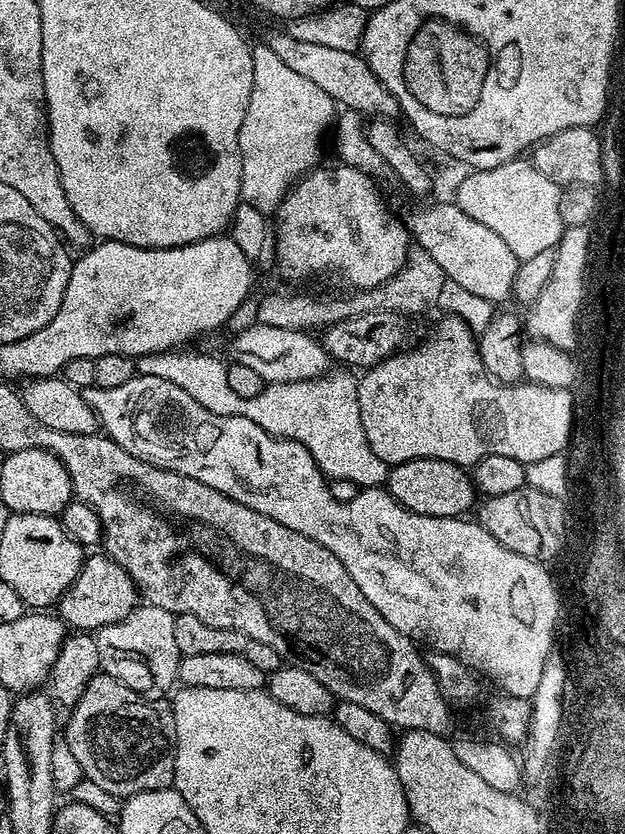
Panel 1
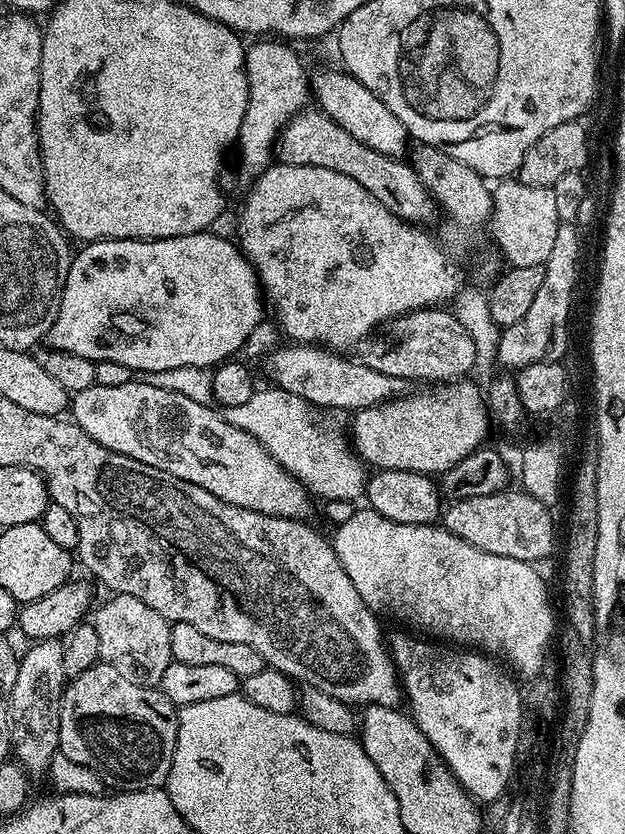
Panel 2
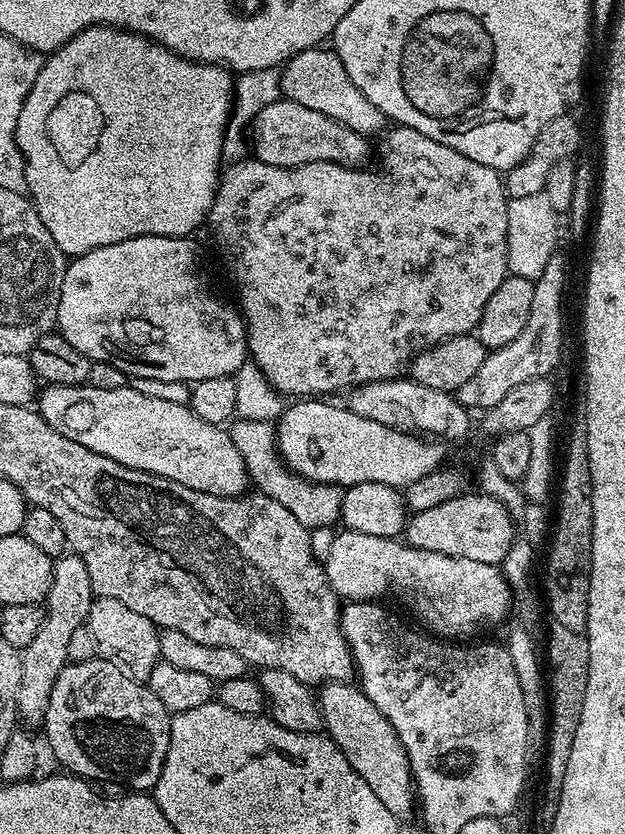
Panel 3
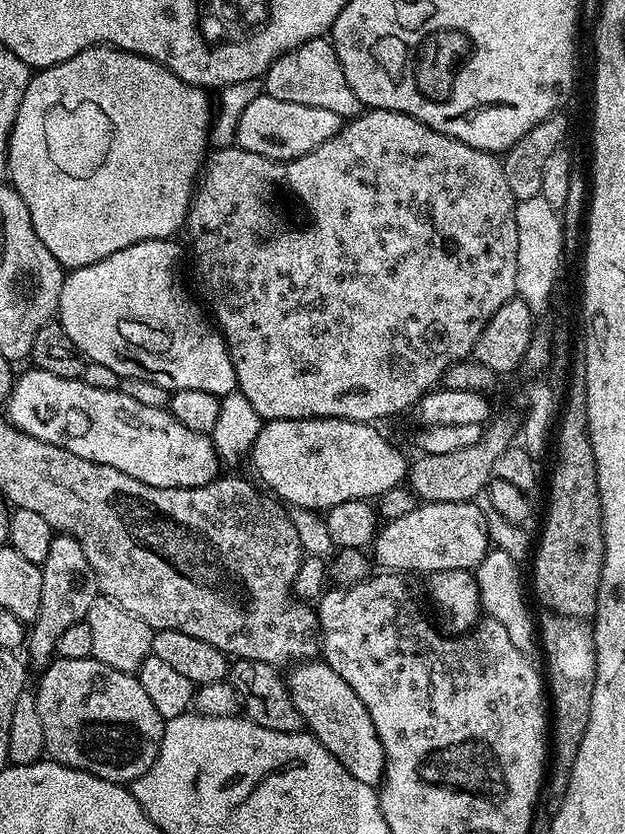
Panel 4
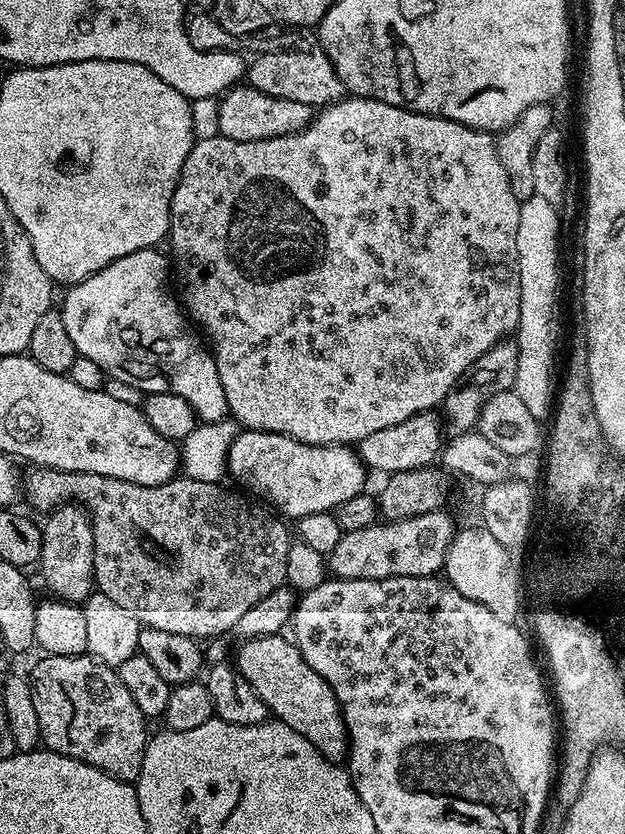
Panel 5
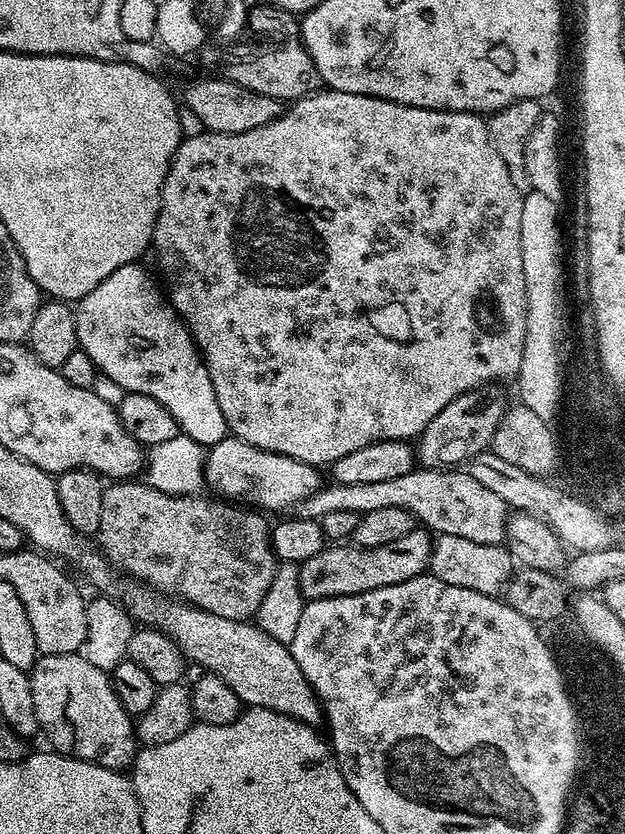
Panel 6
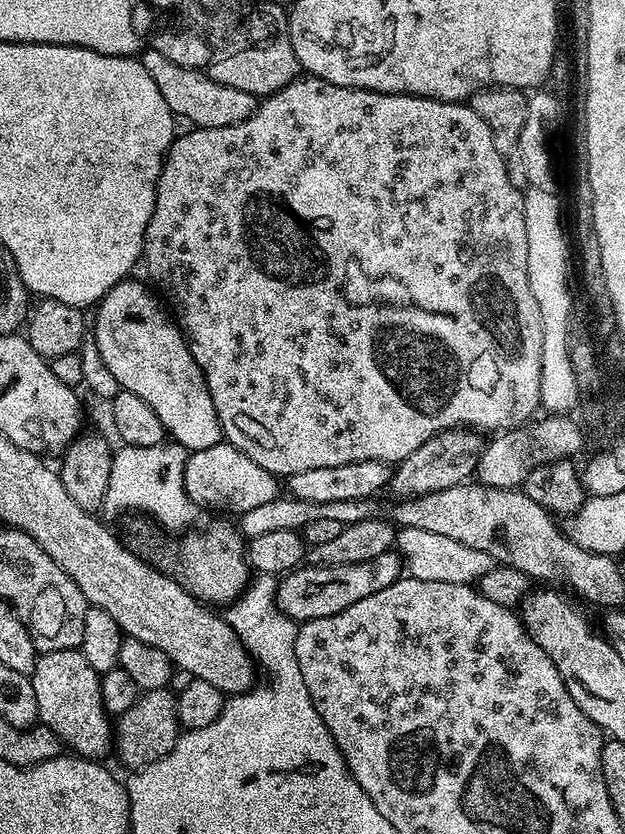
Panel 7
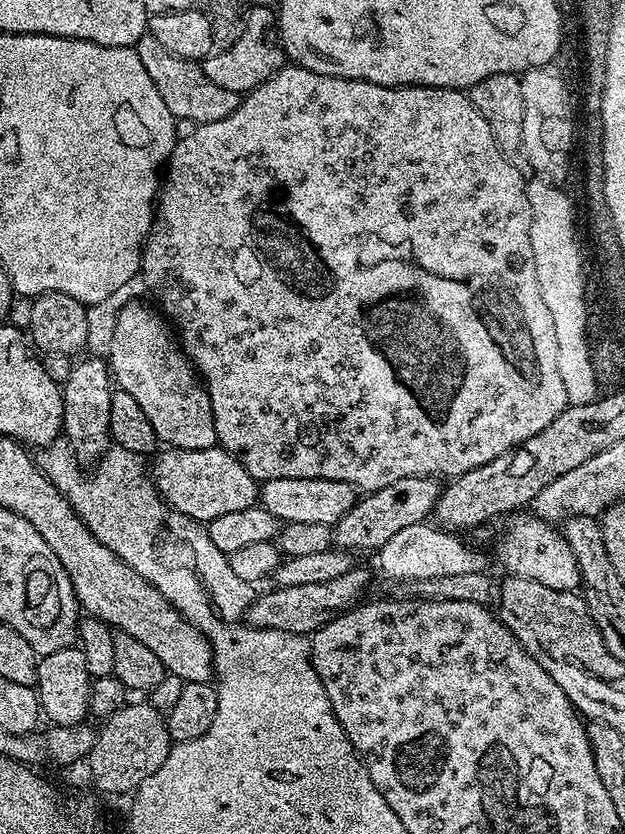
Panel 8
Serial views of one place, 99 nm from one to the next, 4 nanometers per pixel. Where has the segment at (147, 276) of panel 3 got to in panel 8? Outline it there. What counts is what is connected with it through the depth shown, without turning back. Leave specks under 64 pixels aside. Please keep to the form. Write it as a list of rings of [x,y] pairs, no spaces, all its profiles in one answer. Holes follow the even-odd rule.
[[[130,302],[118,314],[114,342],[110,342],[106,357],[110,375],[120,390],[131,394],[142,406],[161,445],[190,450],[211,448],[217,438],[208,390],[179,343],[174,342],[169,325],[153,312],[144,304]]]

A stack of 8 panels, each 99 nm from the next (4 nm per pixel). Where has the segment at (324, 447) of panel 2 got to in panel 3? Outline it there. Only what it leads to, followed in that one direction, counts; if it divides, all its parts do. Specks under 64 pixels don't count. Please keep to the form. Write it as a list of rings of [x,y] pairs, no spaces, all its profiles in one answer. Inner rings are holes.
[[[236,418],[231,421],[230,435],[234,446],[238,446],[238,452],[242,458],[242,462],[248,467],[248,475],[253,485],[257,484],[259,491],[265,496],[274,498],[274,502],[282,502],[282,506],[286,506],[286,510],[290,510],[290,514],[294,514],[294,518],[298,518],[298,522],[302,522],[302,526],[306,526],[310,530],[316,528],[328,528],[332,523],[340,520],[340,511],[342,510],[343,491],[334,484],[316,484],[313,480],[305,480],[303,476],[292,471],[287,467],[280,458],[280,453],[276,446],[276,430],[275,427],[264,418]]]

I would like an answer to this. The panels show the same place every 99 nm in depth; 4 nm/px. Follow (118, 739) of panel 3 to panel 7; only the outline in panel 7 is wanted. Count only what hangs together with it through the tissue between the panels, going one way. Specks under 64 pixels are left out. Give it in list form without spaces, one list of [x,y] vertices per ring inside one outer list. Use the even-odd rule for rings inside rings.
[[[77,649],[58,650],[37,655],[36,665],[31,674],[34,686],[34,698],[38,698],[39,723],[53,732],[60,739],[61,745],[68,744],[73,753],[85,758],[104,758],[114,748],[114,724],[108,711],[102,706],[102,690],[100,689],[101,673],[95,672],[88,665],[86,658]]]

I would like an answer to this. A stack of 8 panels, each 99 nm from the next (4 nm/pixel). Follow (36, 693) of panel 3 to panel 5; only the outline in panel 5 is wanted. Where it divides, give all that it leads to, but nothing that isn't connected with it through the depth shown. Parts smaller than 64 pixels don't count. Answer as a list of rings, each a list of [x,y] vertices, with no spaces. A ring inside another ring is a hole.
[[[65,502],[59,508],[53,508],[47,513],[42,527],[42,554],[38,571],[44,575],[44,584],[49,588],[51,595],[55,599],[65,604],[83,605],[84,601],[92,595],[96,583],[94,574],[94,530],[92,529],[92,520],[88,517],[88,511],[84,505],[79,502]]]

